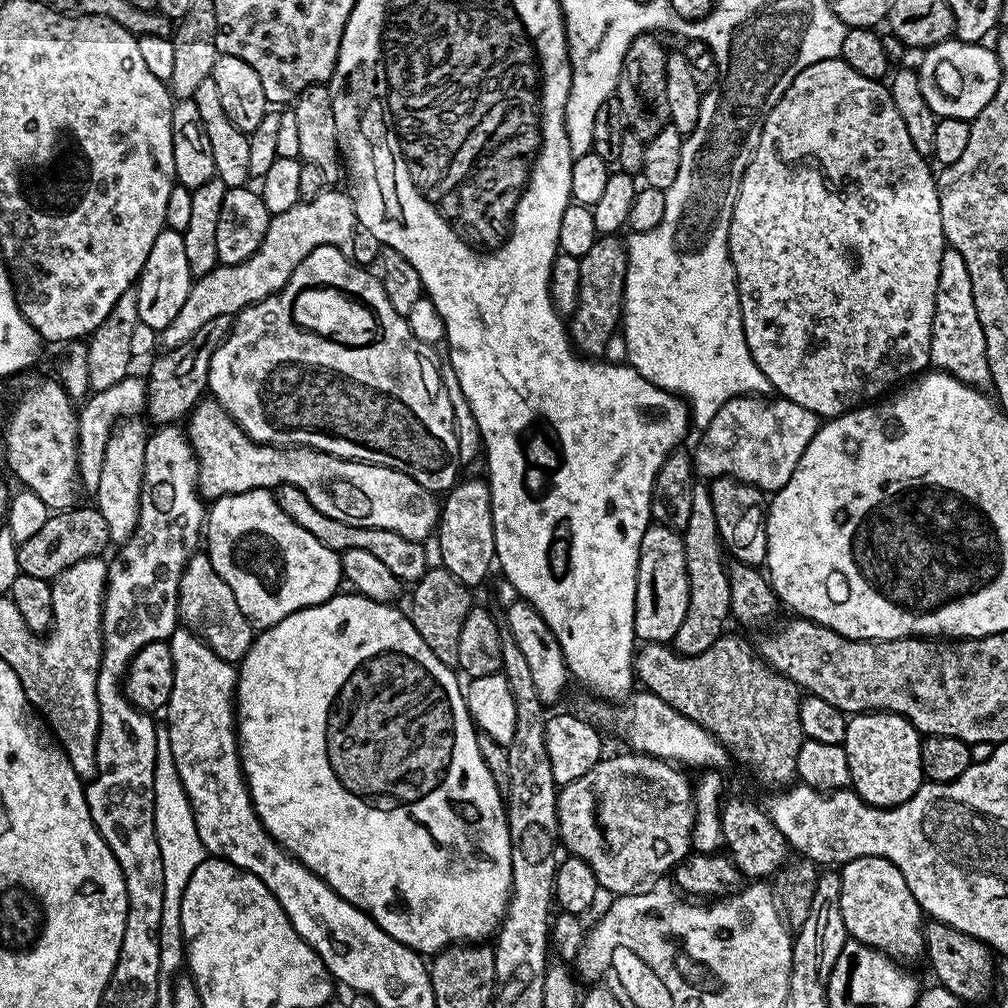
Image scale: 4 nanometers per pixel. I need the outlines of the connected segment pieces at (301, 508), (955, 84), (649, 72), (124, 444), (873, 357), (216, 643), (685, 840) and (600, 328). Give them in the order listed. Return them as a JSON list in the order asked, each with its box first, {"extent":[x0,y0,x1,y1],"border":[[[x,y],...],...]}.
[{"extent":[274,484,430,582],"border":[[[280,484],[274,489],[274,495],[278,506],[282,506],[282,514],[288,514],[294,522],[298,522],[298,526],[302,526],[302,530],[310,530],[310,534],[314,534],[318,542],[330,546],[336,552],[342,554],[346,550],[367,550],[369,554],[374,554],[374,558],[379,558],[389,570],[394,570],[394,574],[402,582],[421,580],[430,567],[428,556],[424,553],[425,545],[421,541],[402,538],[402,534],[394,534],[394,530],[359,528],[346,522],[338,522],[338,518],[326,518],[326,514],[313,506],[298,486]]]},{"extent":[918,38,1000,122],"border":[[[955,38],[943,40],[923,53],[918,67],[922,94],[930,110],[938,118],[949,116],[971,122],[994,98],[1000,81],[1000,59],[991,47],[979,44],[963,44]]]},{"extent":[618,34,668,142],"border":[[[645,34],[634,38],[624,59],[624,71],[618,81],[618,97],[625,125],[645,142],[653,140],[668,123],[666,102],[666,62],[668,52],[659,44],[657,37]]]},{"extent":[94,414,150,545],"border":[[[136,414],[121,418],[112,428],[109,440],[105,444],[104,461],[101,478],[94,493],[94,506],[106,518],[108,539],[113,545],[123,545],[129,540],[138,526],[140,517],[140,495],[144,489],[144,459],[146,458],[146,442],[150,428]]]},{"extent":[728,60,946,418],"border":[[[823,60],[814,62],[814,66],[806,66],[806,70],[790,82],[786,94],[782,94],[780,101],[770,110],[762,126],[761,141],[740,179],[738,198],[730,218],[728,253],[736,275],[746,346],[758,370],[766,374],[769,385],[777,388],[783,399],[798,402],[798,406],[806,406],[806,410],[821,418],[842,416],[865,402],[883,397],[883,392],[891,384],[904,379],[907,381],[929,367],[934,302],[946,241],[936,189],[937,177],[933,165],[928,163],[925,156],[914,150],[914,142],[910,142],[906,122],[902,122],[902,114],[898,114],[898,106],[894,106],[891,91],[881,81],[862,78],[862,74],[858,74],[858,70],[851,68],[845,60]]]},{"extent":[180,550,254,665],"border":[[[198,550],[186,562],[180,583],[180,615],[183,627],[202,640],[228,664],[239,665],[250,650],[254,639],[254,625],[242,614],[230,586],[222,582],[222,574],[214,570],[207,551]]]},{"extent":[556,750,696,894],"border":[[[624,750],[621,756],[605,755],[594,770],[559,789],[556,798],[559,843],[563,847],[565,844],[571,855],[588,863],[600,887],[614,894],[635,892],[653,878],[671,873],[689,855],[696,811],[692,805],[693,787],[679,771],[683,772],[675,763],[659,760],[657,756]]]},{"extent":[566,234,628,358],"border":[[[616,234],[597,235],[594,246],[580,257],[578,266],[578,300],[566,327],[577,353],[588,358],[603,357],[612,335],[617,335],[624,311],[624,283],[628,269],[628,246]]]}]

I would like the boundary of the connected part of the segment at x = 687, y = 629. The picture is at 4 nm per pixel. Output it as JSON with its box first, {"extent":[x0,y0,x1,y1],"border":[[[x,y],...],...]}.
{"extent":[670,487,732,656],"border":[[[693,487],[690,502],[690,522],[682,530],[686,574],[690,586],[690,602],[686,606],[686,618],[678,626],[678,634],[670,641],[671,647],[682,656],[697,656],[702,650],[710,650],[719,636],[725,635],[724,623],[732,615],[730,606],[730,580],[726,567],[726,552],[722,547],[718,522],[714,514],[711,491],[706,487]]]}

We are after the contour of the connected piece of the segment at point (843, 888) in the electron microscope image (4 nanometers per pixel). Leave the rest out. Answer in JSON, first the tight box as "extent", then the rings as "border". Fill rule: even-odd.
{"extent":[839,858,925,956],"border":[[[854,858],[839,869],[840,909],[844,931],[853,940],[876,948],[885,956],[916,956],[924,952],[925,913],[921,912],[906,878],[886,858]]]}

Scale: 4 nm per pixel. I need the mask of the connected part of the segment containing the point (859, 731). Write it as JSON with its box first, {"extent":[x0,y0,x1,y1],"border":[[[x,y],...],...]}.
{"extent":[843,712,925,808],"border":[[[862,712],[853,715],[846,726],[846,738],[843,742],[846,762],[850,762],[851,791],[874,808],[893,808],[906,802],[925,783],[920,753],[921,739],[922,733],[910,721],[893,712]]]}

